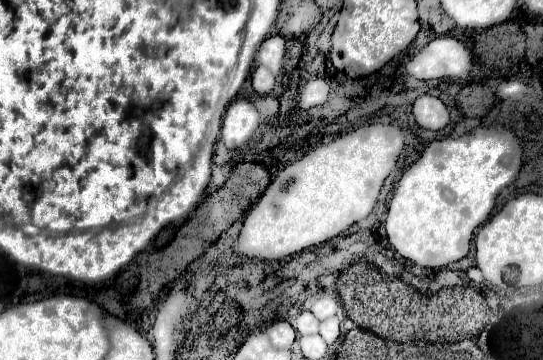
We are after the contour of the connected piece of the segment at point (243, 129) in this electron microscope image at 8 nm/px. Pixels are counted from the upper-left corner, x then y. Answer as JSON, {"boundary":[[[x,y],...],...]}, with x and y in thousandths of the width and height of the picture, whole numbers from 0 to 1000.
{"boundary":[[[435,275],[420,292],[405,381],[420,414],[442,414],[457,403],[464,375],[475,358],[475,308],[457,275]]]}

